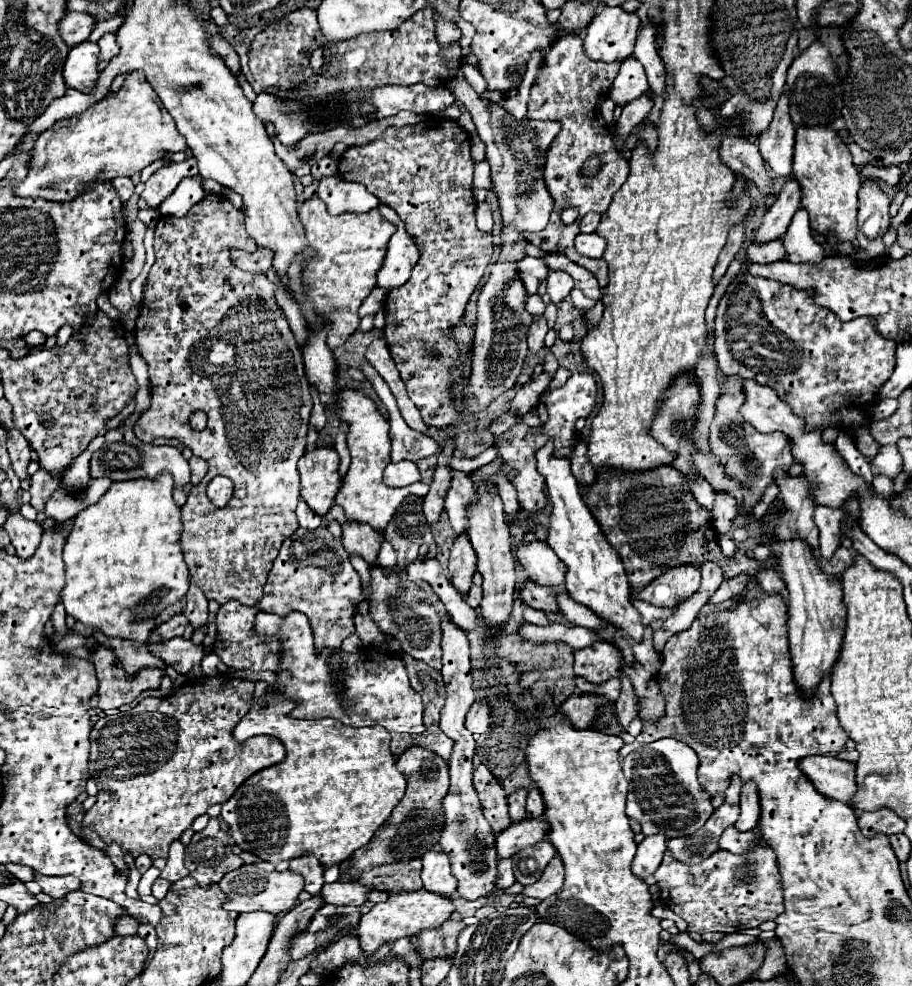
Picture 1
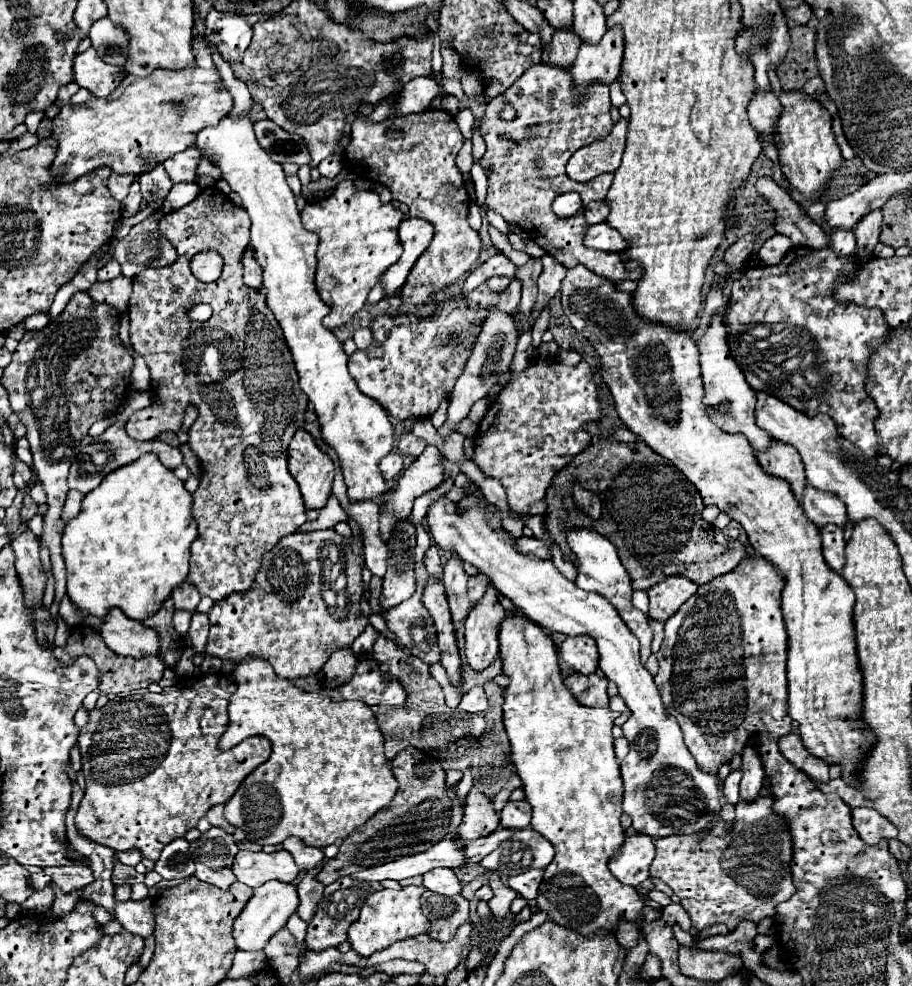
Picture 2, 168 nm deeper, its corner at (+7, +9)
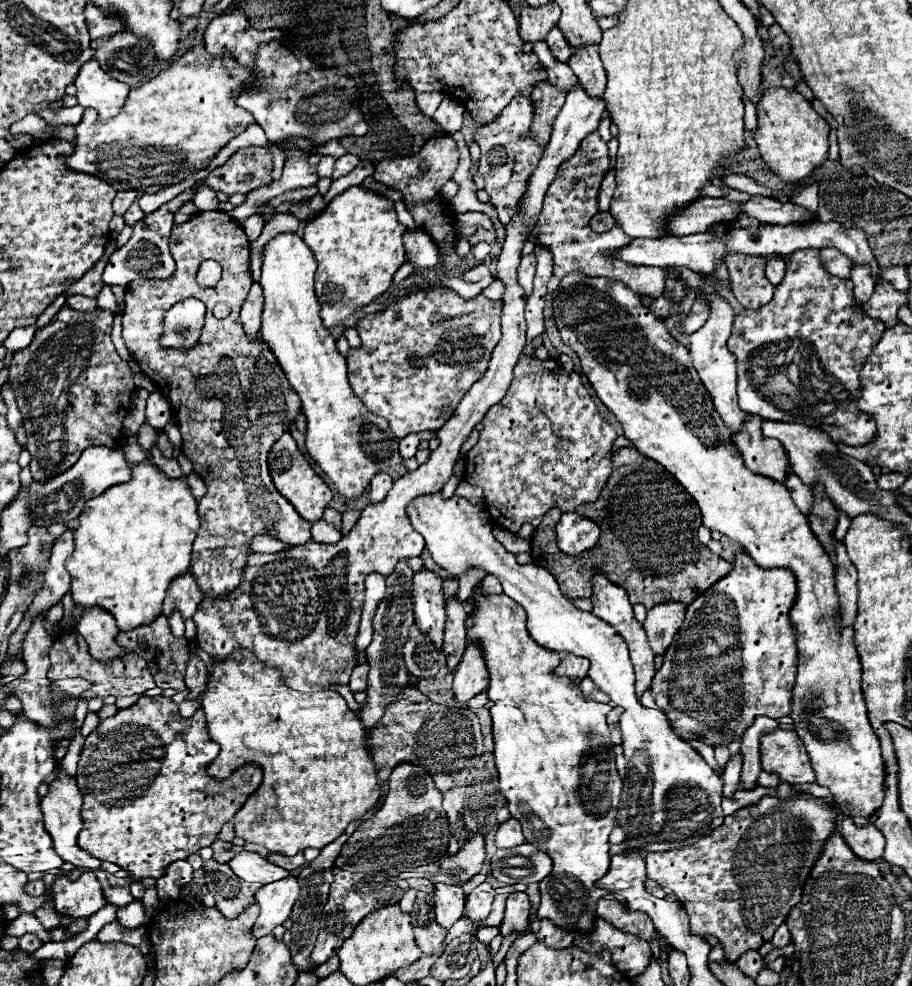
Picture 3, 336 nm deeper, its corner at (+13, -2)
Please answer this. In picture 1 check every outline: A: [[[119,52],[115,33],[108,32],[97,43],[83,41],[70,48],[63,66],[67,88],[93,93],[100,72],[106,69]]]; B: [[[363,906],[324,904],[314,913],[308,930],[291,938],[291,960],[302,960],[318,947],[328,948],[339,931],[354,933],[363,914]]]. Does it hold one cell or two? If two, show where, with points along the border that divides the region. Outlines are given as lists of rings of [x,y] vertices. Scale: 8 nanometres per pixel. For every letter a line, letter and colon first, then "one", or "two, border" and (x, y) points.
A: two, border (97, 43), (99, 51), (97, 67), (101, 71)
B: one

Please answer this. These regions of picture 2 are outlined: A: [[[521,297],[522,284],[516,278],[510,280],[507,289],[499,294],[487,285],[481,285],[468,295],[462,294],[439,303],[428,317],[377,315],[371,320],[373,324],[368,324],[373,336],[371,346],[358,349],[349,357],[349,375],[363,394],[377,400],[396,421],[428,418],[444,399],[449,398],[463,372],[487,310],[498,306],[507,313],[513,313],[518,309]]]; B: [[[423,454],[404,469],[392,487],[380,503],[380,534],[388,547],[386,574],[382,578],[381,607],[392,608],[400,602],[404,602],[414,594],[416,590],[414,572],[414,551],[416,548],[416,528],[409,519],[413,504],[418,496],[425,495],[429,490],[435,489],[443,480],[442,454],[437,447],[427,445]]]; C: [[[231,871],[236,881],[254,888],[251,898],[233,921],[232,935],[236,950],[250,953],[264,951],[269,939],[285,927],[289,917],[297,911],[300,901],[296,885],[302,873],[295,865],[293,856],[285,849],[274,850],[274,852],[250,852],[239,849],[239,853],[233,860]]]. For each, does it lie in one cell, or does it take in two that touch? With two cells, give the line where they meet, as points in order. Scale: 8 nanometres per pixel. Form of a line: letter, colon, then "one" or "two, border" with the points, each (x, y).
A: one
B: two, border (408, 518), (399, 519), (395, 523), (387, 541)
C: two, border (296, 883), (285, 883), (273, 879), (262, 883), (254, 889)

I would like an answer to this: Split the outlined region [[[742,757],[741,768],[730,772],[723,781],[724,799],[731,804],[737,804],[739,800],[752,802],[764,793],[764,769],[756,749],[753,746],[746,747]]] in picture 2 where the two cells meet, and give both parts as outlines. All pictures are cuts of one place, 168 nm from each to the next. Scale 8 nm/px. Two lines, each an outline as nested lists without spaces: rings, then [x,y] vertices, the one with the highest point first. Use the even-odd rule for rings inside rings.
[[[753,746],[746,747],[742,757],[740,800],[752,802],[764,793],[764,769],[761,767],[760,756]]]
[[[740,769],[732,771],[723,781],[723,796],[731,804],[737,804],[740,800],[740,782],[742,773]]]

